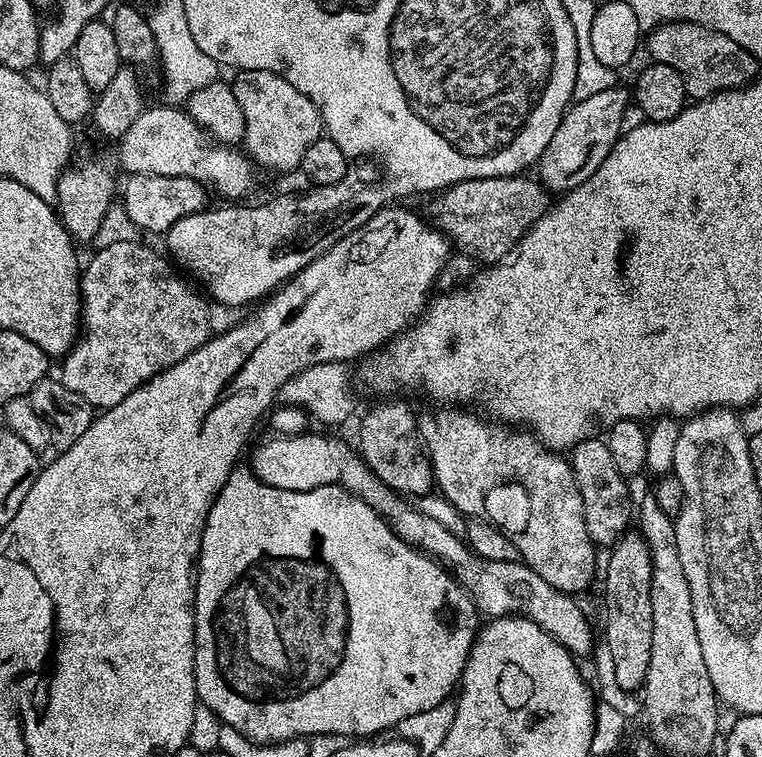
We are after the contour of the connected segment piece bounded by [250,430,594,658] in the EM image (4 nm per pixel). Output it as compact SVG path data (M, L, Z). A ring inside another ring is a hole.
M305 430L295 434L284 434L279 438L272 438L276 440L266 441L253 454L250 467L263 484L269 484L282 490L294 490L295 492L309 492L323 484L339 484L347 492L352 492L358 498L362 498L362 502L366 502L371 506L394 529L398 538L402 538L412 548L431 556L433 560L443 564L459 580L465 592L472 597L477 609L483 615L485 612L485 617L495 618L498 616L511 616L513 614L525 617L533 620L538 626L542 626L542 630L549 632L573 656L583 658L583 656L591 657L593 655L594 639L592 640L592 624L588 621L587 614L576 605L575 600L577 599L573 595L550 586L550 582L546 582L546 578L542 578L539 574L534 574L534 570L530 570L530 566L520 560L515 560L514 562L494 562L493 560L484 560L483 557L475 555L461 537L450 534L450 530L446 530L446 526L439 524L436 519L430 518L430 514L422 514L419 506L412 505L411 508L408 505L411 503L401 499L392 488L387 488L368 469L368 463L363 460L359 451L353 445L351 448L344 440L335 440L332 436L319 436L318 433L312 431Z

